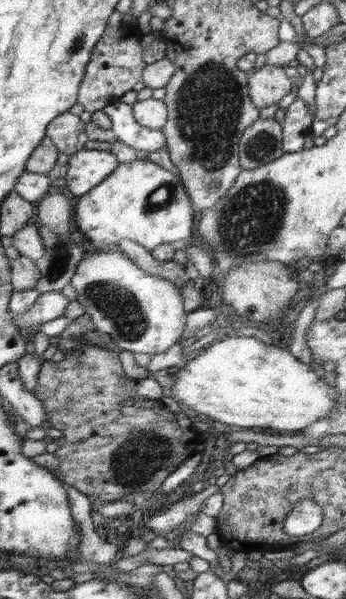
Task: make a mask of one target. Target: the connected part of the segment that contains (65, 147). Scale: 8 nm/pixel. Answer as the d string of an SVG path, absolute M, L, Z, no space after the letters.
M65 112L48 125L47 136L55 143L60 153L72 155L85 148L85 124L79 116Z

